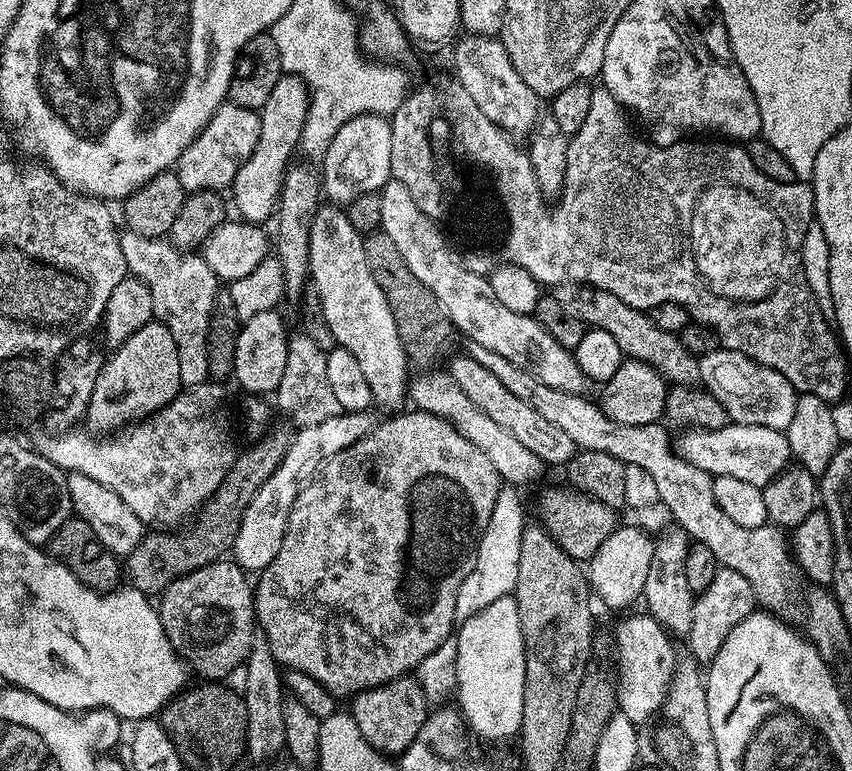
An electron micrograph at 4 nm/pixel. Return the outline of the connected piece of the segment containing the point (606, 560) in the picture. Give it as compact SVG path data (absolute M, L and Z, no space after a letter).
M619 525L588 562L586 575L593 595L616 610L626 608L635 601L637 603L643 595L647 571L650 570L653 542L653 535L649 535L644 529Z

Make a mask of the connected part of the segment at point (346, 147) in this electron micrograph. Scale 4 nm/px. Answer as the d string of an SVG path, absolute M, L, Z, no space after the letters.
M362 114L340 125L322 161L322 192L331 203L346 206L354 198L380 189L392 179L389 117Z

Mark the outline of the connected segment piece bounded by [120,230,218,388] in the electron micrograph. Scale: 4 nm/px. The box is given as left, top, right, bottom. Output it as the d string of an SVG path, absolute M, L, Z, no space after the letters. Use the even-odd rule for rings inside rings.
M124 230L120 232L120 245L129 273L149 287L155 319L164 324L166 330L170 330L174 337L174 346L178 346L181 385L184 388L193 388L205 383L209 379L206 338L218 291L214 270L206 266L203 256L189 254L177 248L168 238L143 236Z

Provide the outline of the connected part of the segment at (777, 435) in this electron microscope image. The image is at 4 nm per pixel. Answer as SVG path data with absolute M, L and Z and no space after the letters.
M729 422L722 430L709 432L688 430L683 435L680 448L678 444L679 455L694 466L706 470L713 478L718 476L742 478L742 482L750 482L754 486L765 488L779 472L789 467L793 459L787 435L778 430L770 430L770 426Z

